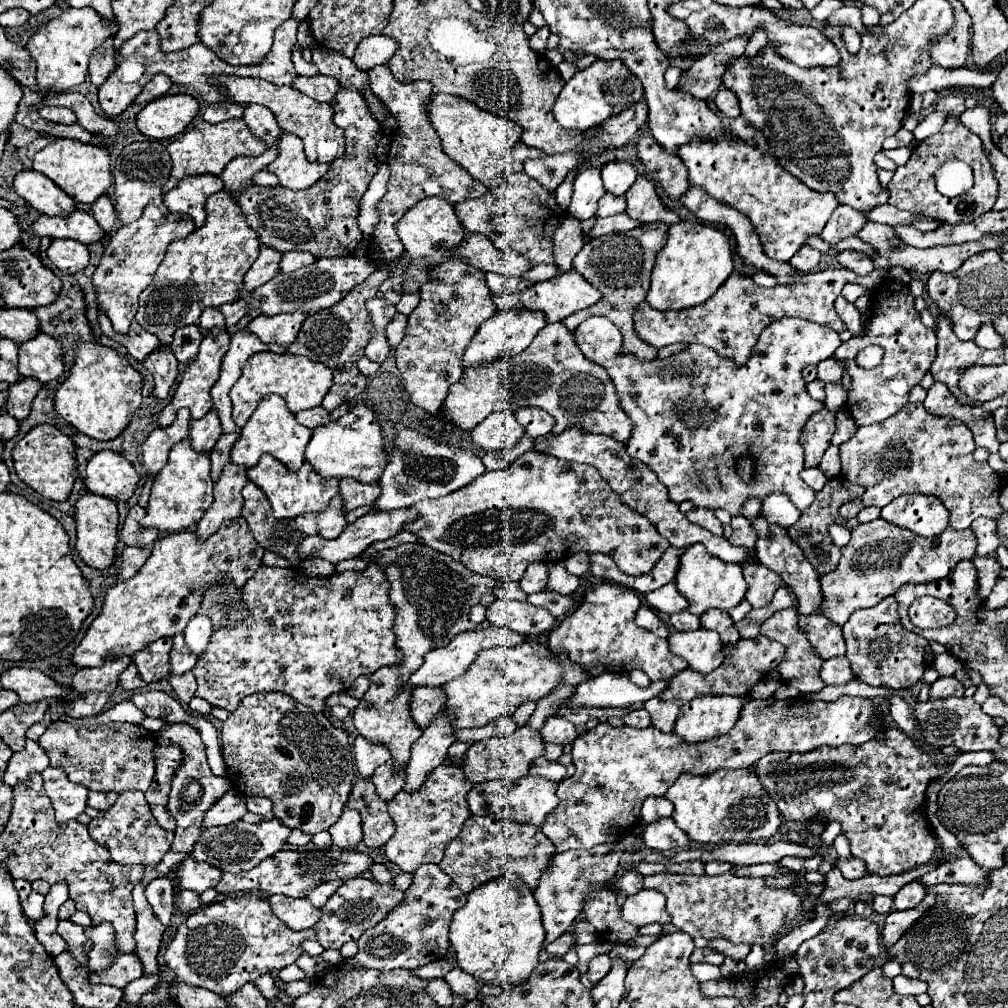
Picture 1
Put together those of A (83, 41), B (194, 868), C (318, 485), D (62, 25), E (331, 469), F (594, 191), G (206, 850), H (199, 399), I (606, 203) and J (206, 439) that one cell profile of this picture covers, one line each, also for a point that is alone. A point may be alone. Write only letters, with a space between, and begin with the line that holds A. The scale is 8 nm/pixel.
A D
B
C
E
F
G
H
I
J

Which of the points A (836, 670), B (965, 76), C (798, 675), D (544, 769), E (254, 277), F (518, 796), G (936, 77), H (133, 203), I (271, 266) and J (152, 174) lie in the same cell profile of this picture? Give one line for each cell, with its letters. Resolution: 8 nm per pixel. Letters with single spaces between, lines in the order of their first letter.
A
B G
C
D
E I
F
H J

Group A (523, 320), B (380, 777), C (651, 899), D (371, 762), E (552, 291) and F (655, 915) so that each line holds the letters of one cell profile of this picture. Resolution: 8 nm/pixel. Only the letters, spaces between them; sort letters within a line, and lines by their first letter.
A
B
C F
D
E

